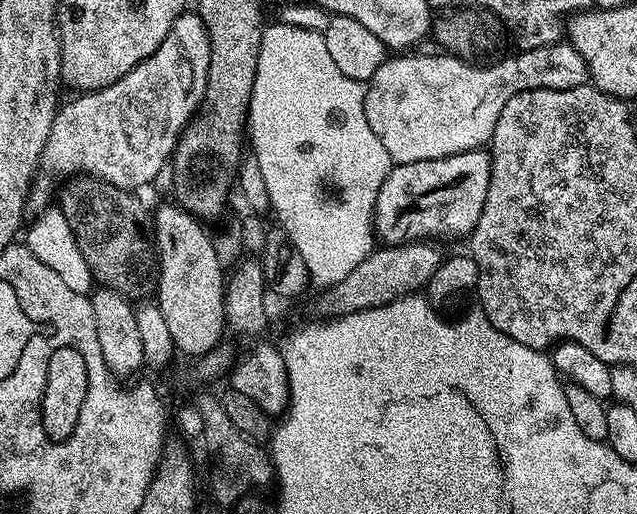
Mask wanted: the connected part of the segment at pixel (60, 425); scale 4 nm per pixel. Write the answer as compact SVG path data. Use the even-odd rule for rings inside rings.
M63 349L45 367L45 379L39 393L37 407L43 411L39 415L39 433L51 445L81 441L81 433L91 431L91 419L95 419L95 409L91 405L91 383L89 365L81 351Z

